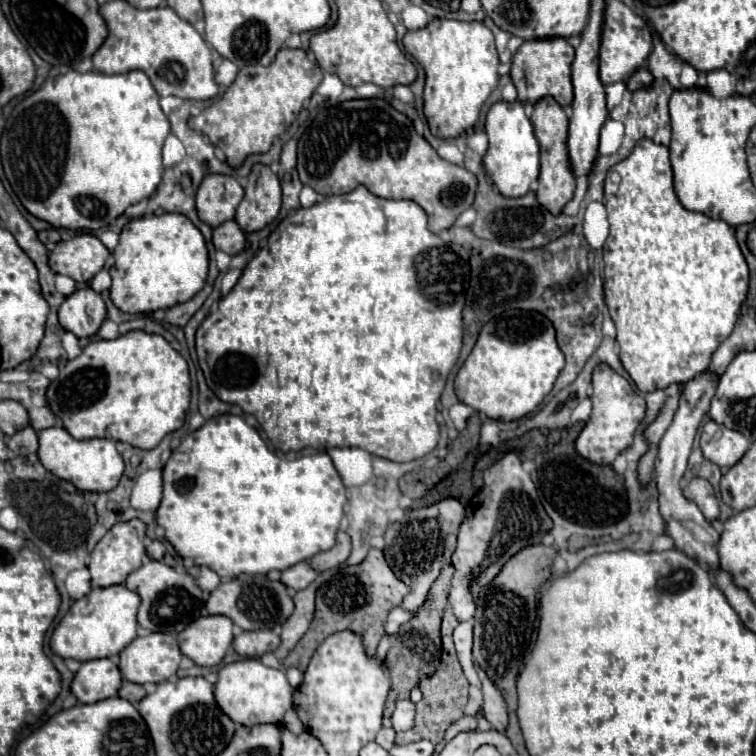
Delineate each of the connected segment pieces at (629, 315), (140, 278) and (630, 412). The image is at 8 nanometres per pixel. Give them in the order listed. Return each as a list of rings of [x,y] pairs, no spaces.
[[[652,139],[638,141],[634,151],[630,153],[630,157],[626,157],[624,161],[620,161],[614,167],[608,169],[606,189],[604,189],[604,205],[606,205],[608,221],[610,221],[610,235],[608,235],[606,245],[604,245],[604,293],[606,293],[606,303],[608,303],[610,317],[612,317],[614,325],[616,325],[616,331],[618,331],[616,341],[620,345],[622,365],[630,373],[632,381],[636,383],[636,387],[640,391],[644,391],[644,393],[652,391],[652,389],[664,389],[664,387],[668,387],[672,383],[686,383],[686,381],[694,379],[696,375],[700,375],[708,367],[712,353],[732,333],[738,309],[740,309],[742,301],[746,299],[748,265],[744,261],[744,255],[742,255],[738,243],[736,243],[736,237],[734,237],[734,233],[732,233],[728,223],[710,219],[710,217],[706,217],[702,213],[688,211],[688,209],[684,209],[680,205],[680,201],[678,201],[676,193],[674,193],[674,173],[672,173],[668,147],[656,145]]]
[[[178,213],[132,219],[122,229],[120,241],[112,251],[112,257],[114,265],[110,267],[110,299],[124,313],[152,313],[156,309],[170,309],[178,303],[186,303],[204,287],[208,275],[208,249],[204,237],[184,215]]]
[[[600,363],[592,373],[592,415],[584,429],[580,431],[576,439],[576,451],[598,465],[610,465],[620,451],[624,451],[632,443],[632,435],[644,417],[646,401],[634,391],[634,387],[618,375],[612,367],[606,363]]]

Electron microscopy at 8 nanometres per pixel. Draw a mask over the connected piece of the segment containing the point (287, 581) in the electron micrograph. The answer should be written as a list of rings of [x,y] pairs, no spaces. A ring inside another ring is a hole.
[[[306,561],[296,563],[294,567],[282,571],[282,577],[280,577],[280,581],[282,581],[288,589],[294,589],[294,591],[306,589],[314,579],[316,579],[316,573],[314,573],[314,569],[312,569]]]

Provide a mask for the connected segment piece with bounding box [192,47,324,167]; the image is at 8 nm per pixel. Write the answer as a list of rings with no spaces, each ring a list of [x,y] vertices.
[[[282,47],[268,67],[242,67],[224,95],[200,115],[192,117],[192,129],[206,135],[214,147],[220,147],[230,167],[240,167],[248,155],[266,153],[272,141],[294,123],[302,103],[314,93],[322,77],[324,71],[312,65],[302,49]]]

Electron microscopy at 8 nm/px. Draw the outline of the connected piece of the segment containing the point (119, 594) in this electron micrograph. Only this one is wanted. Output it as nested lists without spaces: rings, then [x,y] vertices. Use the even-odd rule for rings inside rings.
[[[124,585],[92,589],[92,593],[74,601],[50,637],[50,649],[62,659],[92,661],[118,655],[136,637],[136,611],[140,597]]]

